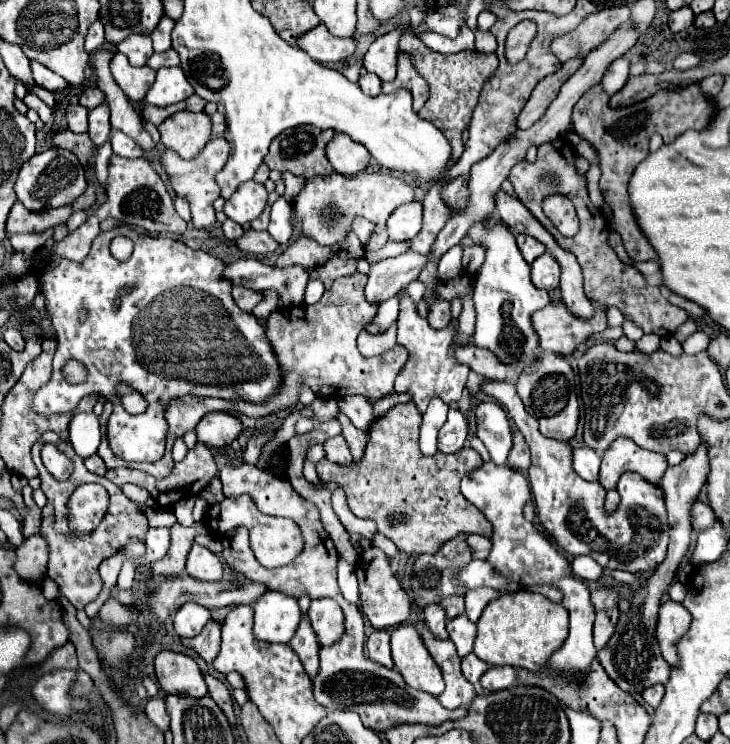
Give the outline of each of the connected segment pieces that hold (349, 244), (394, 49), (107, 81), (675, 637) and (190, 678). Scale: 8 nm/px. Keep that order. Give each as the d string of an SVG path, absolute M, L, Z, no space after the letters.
M350 230L348 236L346 236L346 240L342 242L342 246L338 246L338 248L320 246L320 244L316 244L312 238L300 236L296 242L292 242L290 246L284 248L284 252L276 258L276 264L274 264L274 266L276 266L276 268L302 266L302 268L308 272L310 280L320 280L320 282L326 286L326 290L330 290L330 286L332 286L332 282L334 282L336 278L340 278L340 276L352 276L352 274L356 272L356 262L358 262L362 256L364 256L364 246L362 246L362 242L358 240L358 236Z
M396 28L380 38L376 38L370 50L364 56L364 68L374 72L382 82L392 82L396 76L398 62L398 42L404 34L404 28Z
M96 50L90 54L90 64L96 76L96 86L104 92L106 102L112 110L112 128L128 134L132 140L136 140L136 144L144 146L146 156L150 156L156 144L152 142L150 134L144 130L144 120L142 120L140 110L126 98L126 94L118 88L118 84L112 78L110 68L108 68L112 56L114 56L114 50Z
M668 600L660 606L656 636L662 648L662 656L672 668L678 666L676 644L688 632L688 628L690 628L690 612L682 604Z
M162 650L154 660L154 668L156 668L156 680L166 694L194 696L194 698L202 698L208 694L198 664L184 654Z

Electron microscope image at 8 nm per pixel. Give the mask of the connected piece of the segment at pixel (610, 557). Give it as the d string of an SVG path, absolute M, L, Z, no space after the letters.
M486 380L482 386L482 392L486 392L488 396L496 398L510 414L510 418L514 420L514 424L518 426L518 430L524 434L530 452L532 452L532 464L528 468L528 478L530 478L530 488L532 488L532 498L536 504L536 516L540 526L544 528L544 532L570 556L590 556L594 558L602 568L616 568L616 570L626 570L632 574L638 572L648 572L654 570L658 564L662 564L662 560L666 558L666 548L668 548L668 518L666 518L666 506L664 506L664 494L660 487L650 484L648 480L644 480L642 476L634 474L634 472L626 472L620 478L620 506L614 514L606 514L604 512L604 488L600 488L600 484L596 482L586 482L580 476L576 476L576 472L572 470L572 448L568 446L568 442L562 440L552 440L546 438L538 432L538 424L536 420L524 410L524 404L520 400L520 396L516 394L516 386L512 382L490 382Z

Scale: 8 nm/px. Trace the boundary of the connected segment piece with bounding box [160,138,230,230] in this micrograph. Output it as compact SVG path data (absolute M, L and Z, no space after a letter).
M214 138L192 160L182 160L174 150L164 150L162 156L160 156L160 162L162 162L162 166L164 166L164 170L166 170L168 178L170 178L170 184L172 184L172 190L176 192L176 196L180 196L180 198L188 196L190 198L192 224L194 224L196 230L204 230L204 228L210 228L210 226L216 224L212 204L220 196L220 188L218 188L214 176L226 164L228 152L230 152L230 144L226 142L226 138Z

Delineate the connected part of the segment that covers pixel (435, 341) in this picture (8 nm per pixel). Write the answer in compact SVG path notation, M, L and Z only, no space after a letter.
M408 294L400 296L400 316L398 316L398 344L408 350L408 360L402 366L400 374L396 376L394 382L394 392L410 392L414 396L416 408L424 414L428 402L438 396L446 404L458 402L470 368L454 358L456 352L456 326L448 324L442 330L434 330L426 318L422 318L416 310L416 302L410 300Z

